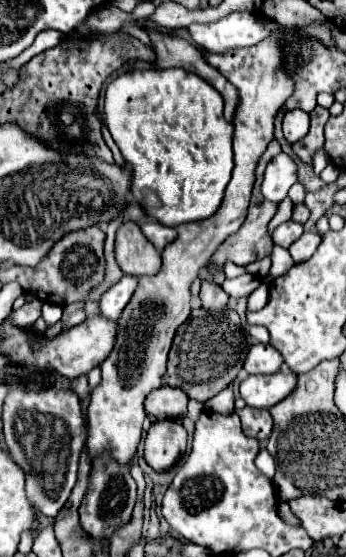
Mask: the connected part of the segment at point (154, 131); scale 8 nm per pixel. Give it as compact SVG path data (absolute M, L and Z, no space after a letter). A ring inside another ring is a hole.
M134 69L134 71L128 71L128 73L122 73L118 75L106 89L106 101L104 101L104 117L106 117L106 125L116 141L116 145L120 147L126 163L132 167L132 193L136 197L136 201L142 205L142 209L146 211L148 217L164 223L164 225L180 225L180 223L190 223L190 221L200 221L200 219L206 219L210 215L216 213L216 207L220 205L222 201L222 195L220 195L220 189L224 187L224 183L228 183L228 159L230 159L230 143L232 143L232 125L226 123L224 115L222 115L222 109L224 109L224 99L222 95L210 87L210 83L206 83L204 79L200 79L198 75L194 73L188 73L188 71L182 71L182 69Z

